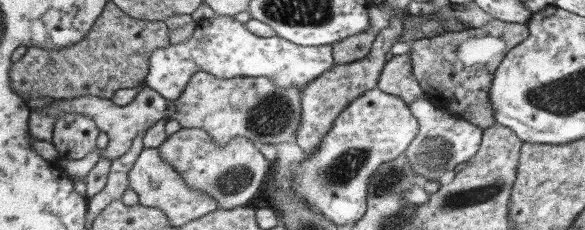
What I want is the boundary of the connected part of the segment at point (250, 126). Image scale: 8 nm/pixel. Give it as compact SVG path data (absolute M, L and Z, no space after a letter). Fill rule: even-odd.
M197 71L192 74L181 92L181 95L173 101L164 100L156 90L142 84L138 88L137 94L126 106L115 106L109 99L95 98L95 96L81 96L79 98L57 99L47 110L33 110L28 116L28 132L31 137L50 142L52 139L52 126L55 119L66 112L76 112L90 118L99 132L105 132L108 136L107 146L100 150L99 159L109 159L110 162L119 158L127 152L131 146L135 135L138 132L145 132L150 126L155 124L160 118L169 121L179 122L181 128L201 128L217 146L225 146L231 142L232 138L241 136L254 143L256 146L262 144L279 144L291 138L298 130L301 120L300 94L295 87L278 87L270 78L267 77L233 77L217 78L211 73Z

